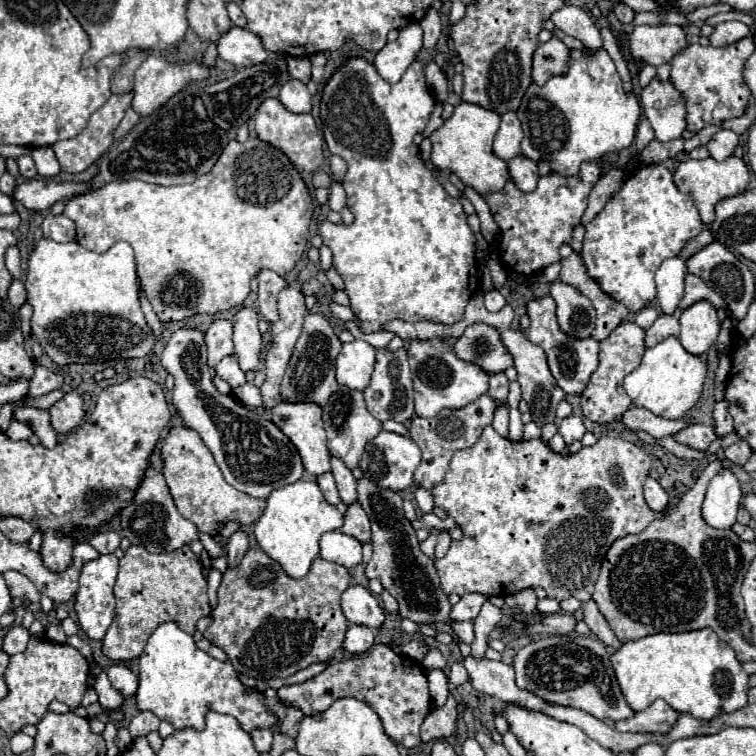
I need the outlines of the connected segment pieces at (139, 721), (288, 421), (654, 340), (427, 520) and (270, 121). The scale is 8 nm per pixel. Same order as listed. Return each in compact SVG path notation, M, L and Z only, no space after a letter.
M139 712L139 714L131 720L131 724L129 724L129 732L131 732L133 738L137 738L137 736L147 736L149 732L153 732L153 730L159 728L159 722L161 722L161 720L159 720L153 712Z
M279 402L273 410L271 410L271 422L275 422L285 436L297 446L301 458L303 458L303 466L309 474L313 476L321 476L325 472L331 470L331 454L327 450L327 438L325 438L325 428L321 422L321 408L317 404L291 404L291 402Z
M659 314L649 330L645 330L645 346L651 348L669 336L679 336L679 320L675 316Z
M431 512L431 514L423 514L419 520L412 522L412 526L415 526L415 530L420 528L443 530L443 528L455 528L457 524L455 524L451 518L443 518L443 520L441 520L441 518L437 518L437 516Z
M265 100L255 114L257 138L281 150L299 172L317 172L323 164L323 138L311 114L291 114L279 100Z

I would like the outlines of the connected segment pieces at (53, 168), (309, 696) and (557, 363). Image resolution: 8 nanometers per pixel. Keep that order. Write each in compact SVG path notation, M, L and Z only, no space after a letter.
M45 146L45 148L33 148L31 150L31 158L35 160L35 166L37 166L37 172L41 176L55 176L61 172L61 166L55 158L55 152L51 146Z
M375 644L363 656L329 664L319 676L303 684L279 688L279 698L289 706L299 706L307 716L327 710L331 702L345 696L353 696L365 702L367 706L371 706L379 714L385 734L395 744L401 744L405 748L415 748L421 744L419 726L423 724L425 716L431 712L431 696L421 664L413 660L409 662L409 658L395 654L385 644Z
M551 296L535 298L527 304L527 314L531 318L531 328L527 332L529 340L537 346L541 346L547 352L549 370L555 376L559 388L563 388L567 394L581 394L591 378L591 374L597 370L599 364L599 342L595 338L585 340L571 340L567 334L563 334L557 326L555 318L555 300Z

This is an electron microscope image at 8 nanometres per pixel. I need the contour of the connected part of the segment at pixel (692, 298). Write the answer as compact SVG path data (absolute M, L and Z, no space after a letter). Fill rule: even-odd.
M687 274L687 280L685 280L685 296L683 296L679 308L685 310L685 308L689 308L691 304L695 304L695 302L699 302L699 300L707 300L707 302L711 302L715 310L719 310L719 308L727 310L725 300L723 300L717 292L713 292L713 290L701 280L701 276Z

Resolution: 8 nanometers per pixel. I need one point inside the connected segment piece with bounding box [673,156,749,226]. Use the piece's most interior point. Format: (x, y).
(707, 181)

